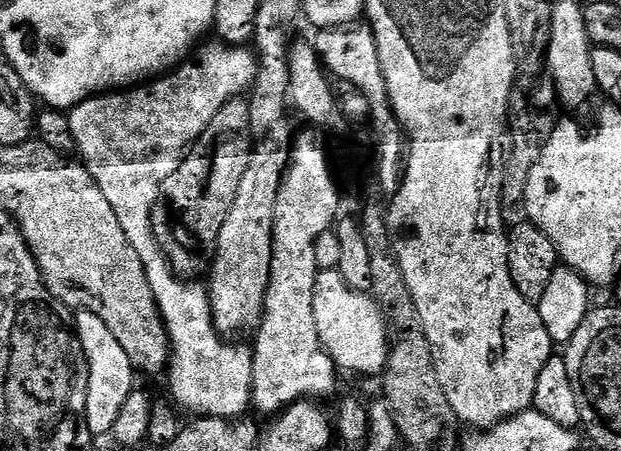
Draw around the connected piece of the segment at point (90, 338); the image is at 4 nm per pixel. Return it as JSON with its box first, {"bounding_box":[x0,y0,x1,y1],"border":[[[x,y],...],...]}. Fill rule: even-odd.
{"bounding_box":[75,311,135,435],"border":[[[81,311],[76,314],[75,328],[77,330],[77,338],[79,343],[83,343],[83,351],[87,355],[87,367],[89,368],[89,390],[87,391],[87,427],[95,435],[112,434],[115,427],[115,419],[119,416],[119,411],[123,407],[123,402],[127,400],[127,395],[131,395],[135,388],[135,370],[131,359],[127,359],[127,351],[123,351],[123,347],[119,344],[119,339],[115,339],[115,335],[111,335],[107,323],[103,323],[103,319],[99,319],[99,315],[91,315],[90,313]]]}

